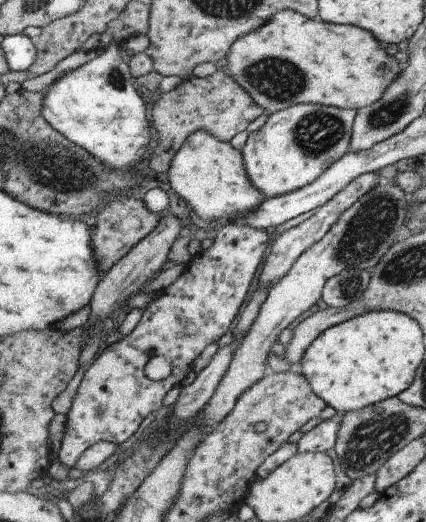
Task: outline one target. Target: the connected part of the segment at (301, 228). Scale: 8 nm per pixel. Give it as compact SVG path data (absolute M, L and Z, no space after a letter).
M373 170L373 172L361 174L361 176L355 178L343 190L340 190L329 202L326 202L325 206L316 209L315 213L307 220L280 234L274 240L270 253L266 256L266 261L262 266L259 289L266 287L268 291L273 290L273 286L277 286L291 272L291 268L293 268L297 259L333 228L333 224L341 218L345 210L349 210L353 204L359 202L365 194L369 194L383 180L383 176L380 176L377 171Z

